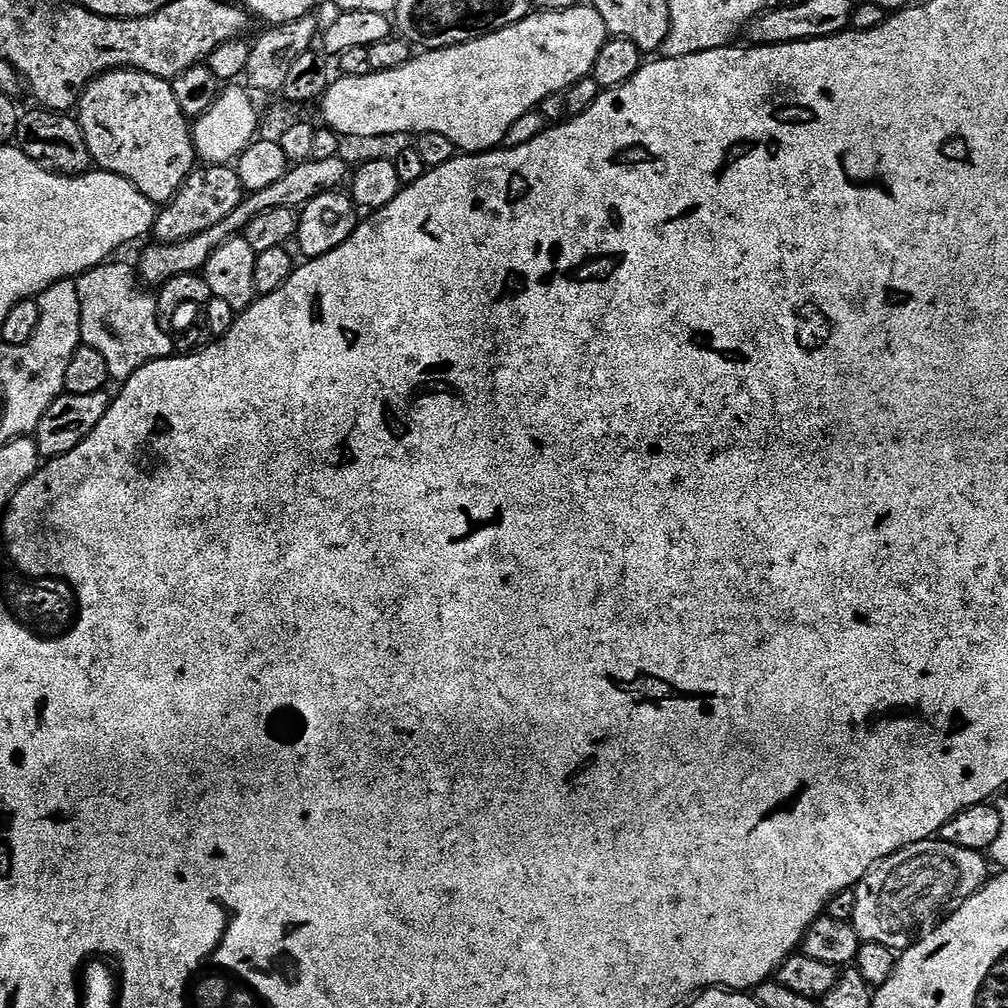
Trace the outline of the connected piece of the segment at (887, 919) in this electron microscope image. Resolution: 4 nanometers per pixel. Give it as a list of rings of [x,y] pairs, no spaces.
[[[939,838],[914,842],[890,854],[885,860],[880,860],[857,882],[854,889],[854,914],[850,923],[865,944],[878,942],[893,950],[909,948],[923,933],[939,924],[949,909],[973,896],[989,880],[988,868],[990,864],[985,853],[966,850]]]

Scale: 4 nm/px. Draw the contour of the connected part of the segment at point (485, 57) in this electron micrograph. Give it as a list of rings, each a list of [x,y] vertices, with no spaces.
[[[577,6],[561,12],[537,11],[508,28],[491,32],[489,36],[480,36],[477,40],[456,44],[453,48],[421,51],[419,54],[413,55],[412,60],[406,62],[406,66],[398,66],[398,70],[370,71],[364,76],[341,75],[339,78],[333,79],[332,85],[326,90],[326,94],[320,97],[318,107],[320,107],[321,114],[324,115],[323,123],[327,127],[333,128],[342,138],[357,136],[360,140],[372,140],[375,136],[400,136],[403,132],[412,132],[411,134],[433,132],[434,134],[446,134],[446,138],[450,138],[450,142],[454,142],[461,153],[490,152],[504,144],[510,126],[514,126],[514,122],[518,122],[518,118],[522,118],[522,114],[539,109],[540,104],[550,94],[558,94],[569,88],[574,82],[591,76],[594,62],[598,62],[598,54],[602,54],[602,46],[609,38],[606,22],[602,22],[602,14],[598,14],[595,8],[591,6],[585,6],[585,8]]]

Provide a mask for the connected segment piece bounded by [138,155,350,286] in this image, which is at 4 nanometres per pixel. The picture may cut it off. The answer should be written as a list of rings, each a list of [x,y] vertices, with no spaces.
[[[343,155],[334,158],[322,158],[321,160],[306,160],[303,164],[292,164],[288,173],[278,182],[273,182],[267,190],[258,190],[245,195],[236,209],[218,226],[210,226],[210,230],[202,230],[202,234],[194,234],[194,238],[179,240],[173,244],[162,244],[152,242],[152,245],[140,256],[138,263],[139,279],[145,285],[159,286],[164,281],[174,278],[183,272],[203,273],[206,262],[218,246],[222,246],[227,240],[243,233],[244,227],[250,222],[250,218],[258,218],[258,214],[263,214],[265,210],[282,210],[283,208],[295,208],[297,210],[309,204],[314,198],[318,198],[327,192],[335,192],[341,187],[340,183],[347,181],[350,176],[350,167],[344,161]]]

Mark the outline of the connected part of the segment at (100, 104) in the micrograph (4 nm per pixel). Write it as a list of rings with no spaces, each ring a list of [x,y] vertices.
[[[117,68],[114,72],[97,76],[80,95],[78,119],[86,146],[90,146],[93,165],[126,178],[151,204],[169,204],[182,182],[186,182],[186,178],[197,167],[196,144],[192,140],[189,117],[182,114],[182,106],[178,106],[178,101],[174,99],[171,83],[154,74],[135,72],[132,68]]]

